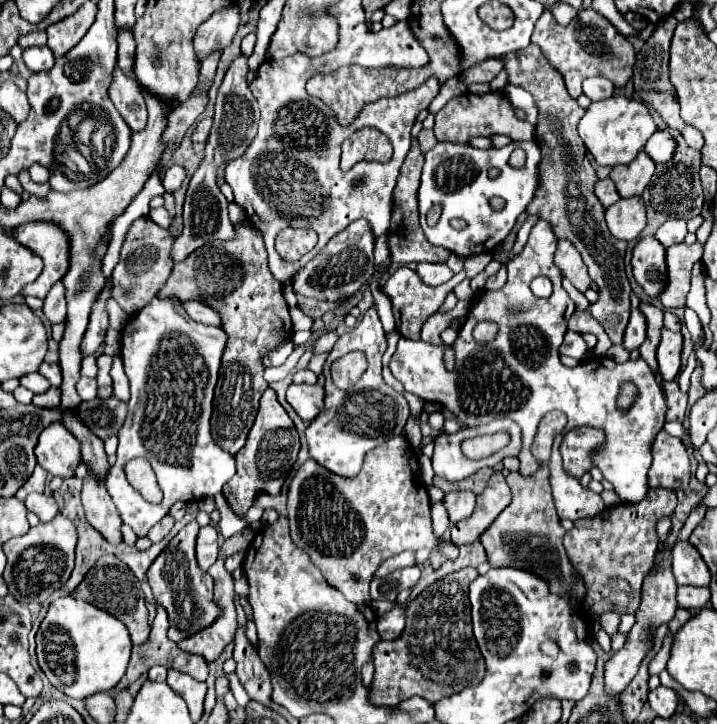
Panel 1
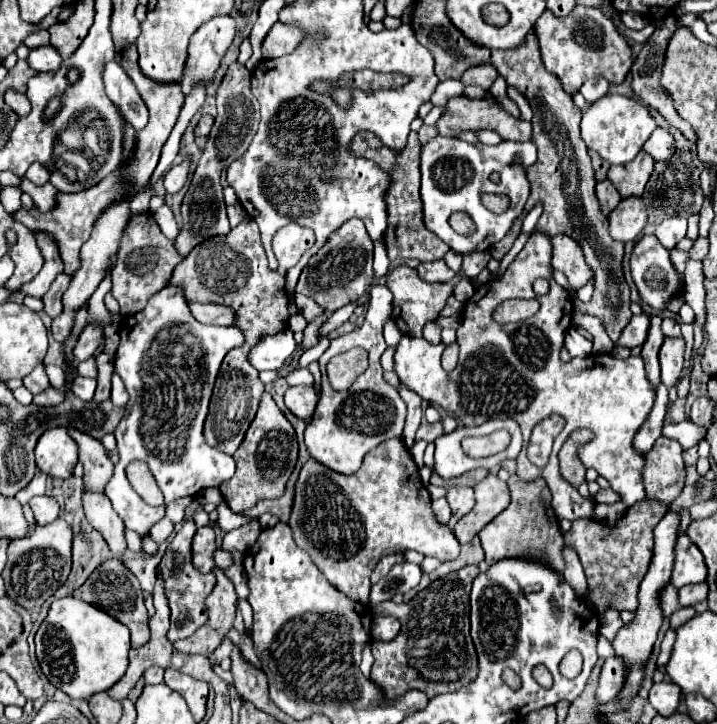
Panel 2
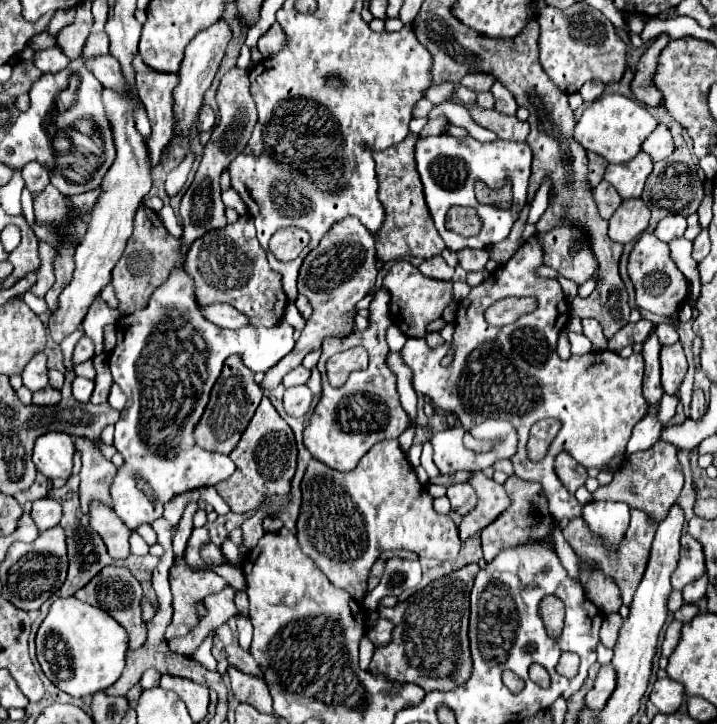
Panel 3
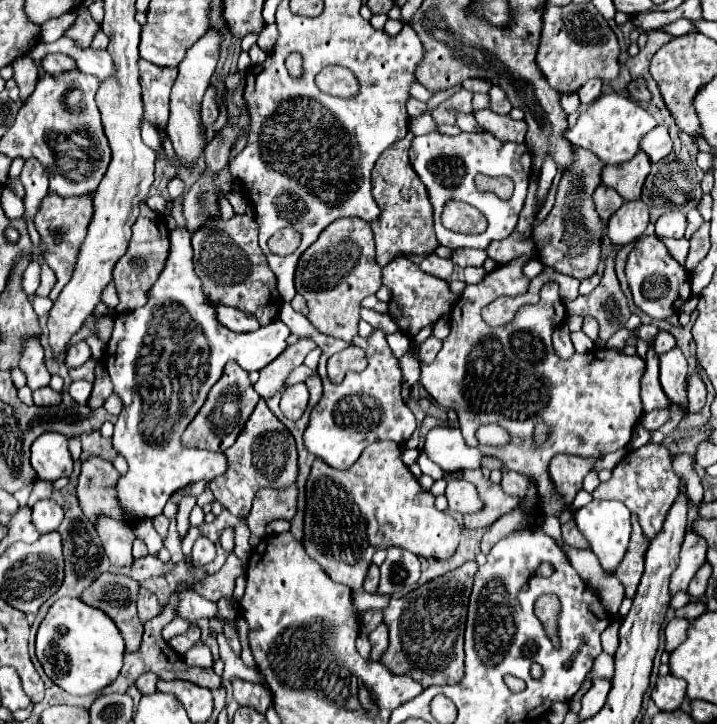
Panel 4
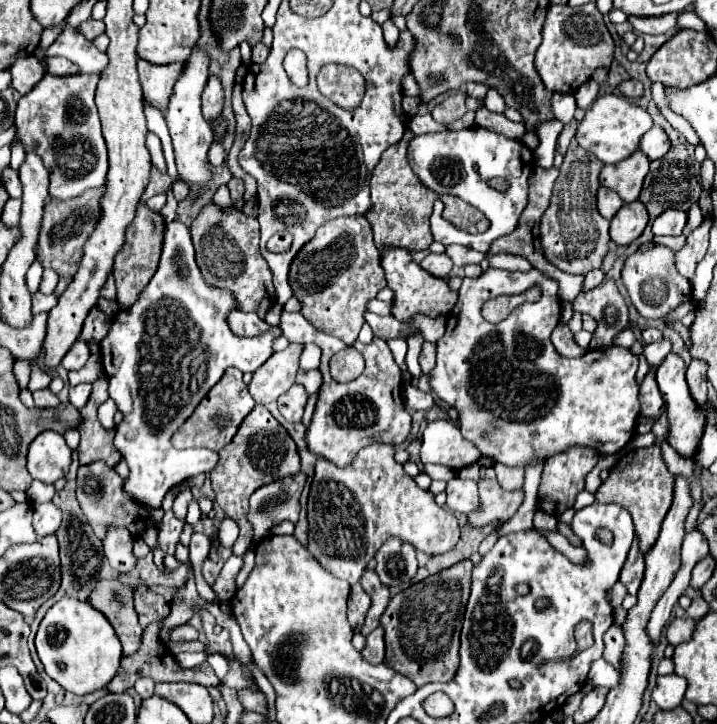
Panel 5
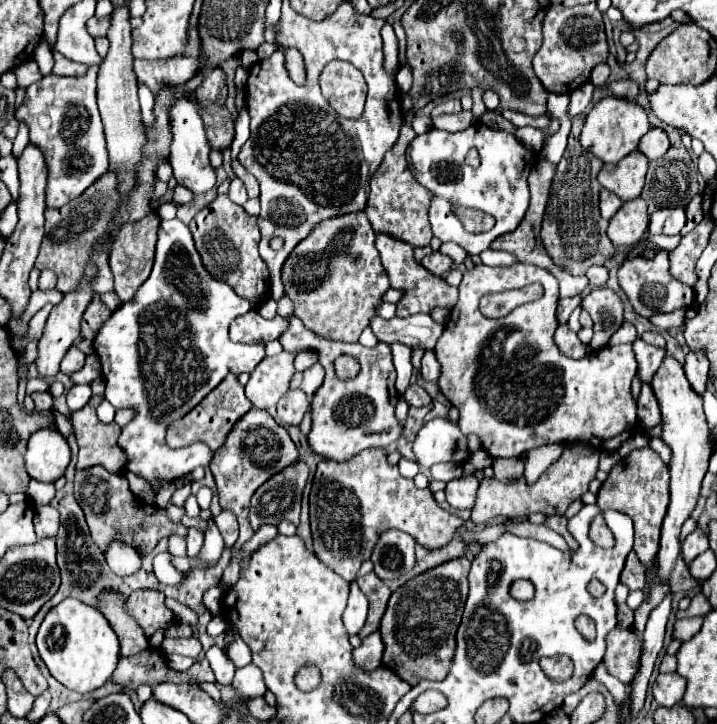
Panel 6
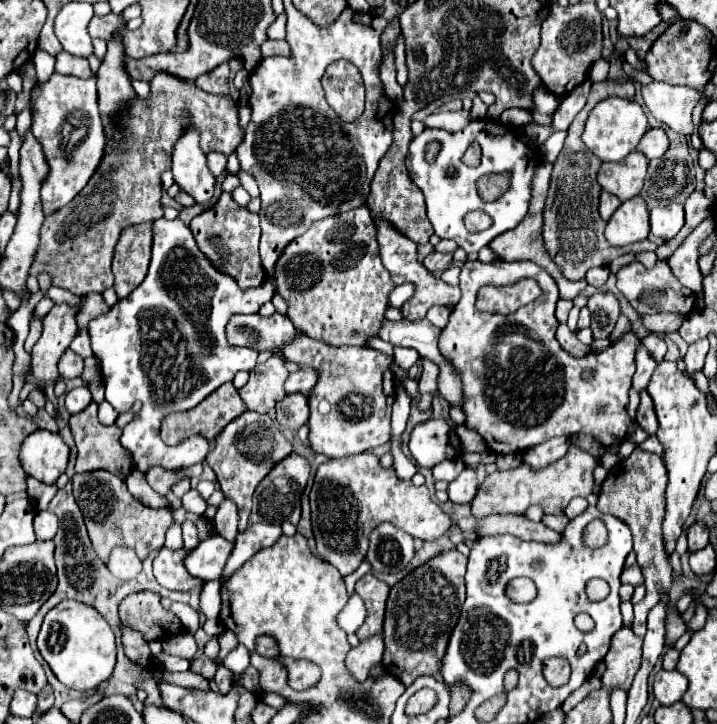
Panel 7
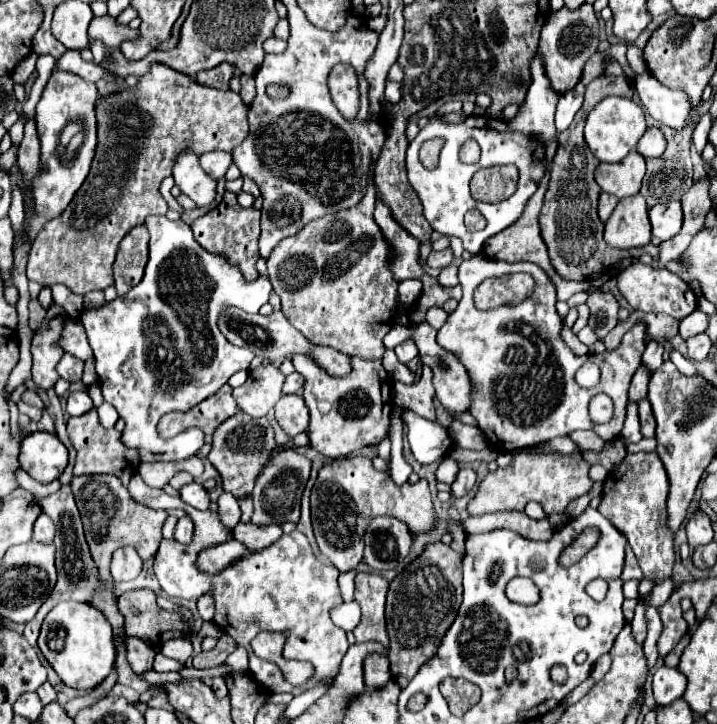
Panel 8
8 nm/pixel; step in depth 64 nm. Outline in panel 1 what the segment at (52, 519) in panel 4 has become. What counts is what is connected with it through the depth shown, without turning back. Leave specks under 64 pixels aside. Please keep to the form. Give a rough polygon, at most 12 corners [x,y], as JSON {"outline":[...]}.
{"outline":[[28,494],[24,504],[42,522],[58,514],[50,494]]}

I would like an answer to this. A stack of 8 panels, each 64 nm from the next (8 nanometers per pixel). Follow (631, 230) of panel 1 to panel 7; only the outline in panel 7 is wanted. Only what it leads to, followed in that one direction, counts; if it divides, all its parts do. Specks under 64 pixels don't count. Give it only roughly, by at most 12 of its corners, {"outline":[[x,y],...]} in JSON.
{"outline":[[640,196],[622,202],[606,226],[612,246],[648,238],[646,202]]}

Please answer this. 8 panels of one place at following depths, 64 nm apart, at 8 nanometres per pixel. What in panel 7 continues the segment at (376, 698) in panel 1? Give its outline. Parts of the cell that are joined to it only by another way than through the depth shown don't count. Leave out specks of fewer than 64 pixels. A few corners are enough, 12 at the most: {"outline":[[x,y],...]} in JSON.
{"outline":[[442,552],[390,590],[382,664],[406,686],[440,678],[466,598]]}

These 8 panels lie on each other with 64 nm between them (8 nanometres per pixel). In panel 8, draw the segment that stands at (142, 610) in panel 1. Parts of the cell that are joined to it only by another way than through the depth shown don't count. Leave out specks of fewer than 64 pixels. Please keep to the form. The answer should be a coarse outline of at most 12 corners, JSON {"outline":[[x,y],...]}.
{"outline":[[126,636],[134,672],[152,670],[156,652],[142,638]]}

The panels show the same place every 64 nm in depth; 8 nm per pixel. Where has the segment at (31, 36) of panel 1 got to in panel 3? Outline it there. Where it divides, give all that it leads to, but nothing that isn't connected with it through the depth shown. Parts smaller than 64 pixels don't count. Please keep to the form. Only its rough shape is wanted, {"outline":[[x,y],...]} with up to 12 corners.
{"outline":[[46,31],[34,36],[28,45],[40,50],[56,45]]}

